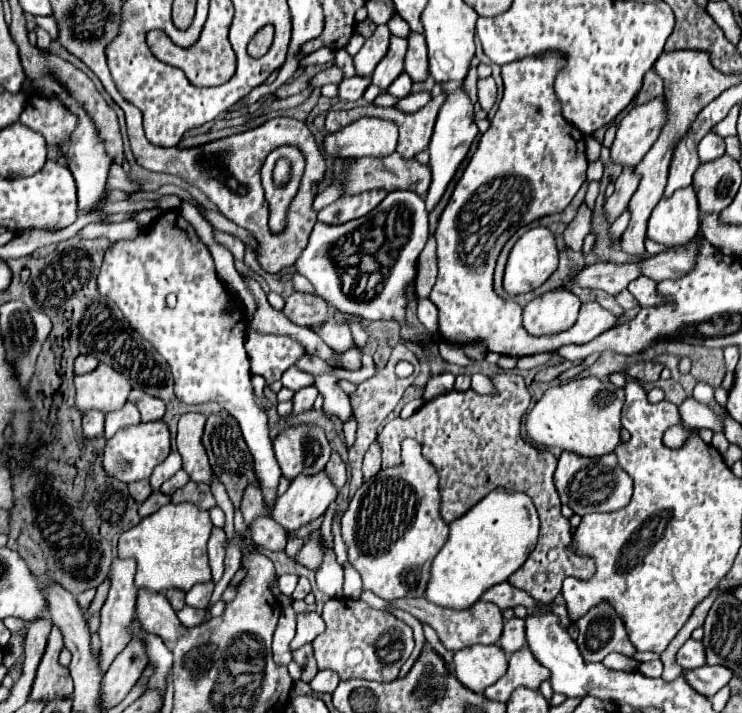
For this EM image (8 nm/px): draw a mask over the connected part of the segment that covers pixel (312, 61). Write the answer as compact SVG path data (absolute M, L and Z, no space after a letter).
M323 47L323 49L319 49L319 51L315 51L315 53L307 55L307 57L303 57L303 65L305 65L305 67L307 67L307 65L323 65L323 63L331 61L333 57L335 57L335 51Z

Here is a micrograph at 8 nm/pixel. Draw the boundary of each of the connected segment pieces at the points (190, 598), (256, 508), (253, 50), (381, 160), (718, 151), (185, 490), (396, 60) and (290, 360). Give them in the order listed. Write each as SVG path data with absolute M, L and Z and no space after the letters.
M213 581L209 583L201 583L201 585L195 585L187 597L185 597L185 603L189 607L195 607L195 609L205 609L209 605L209 599L211 599L211 593L213 593Z
M255 485L245 487L243 497L241 497L241 511L243 511L247 525L251 523L251 519L255 519L255 515L267 515L259 487L255 487Z
M267 25L267 27L259 29L255 33L255 37L251 39L251 43L249 43L249 55L251 57L261 57L263 53L269 51L271 43L273 43L273 27Z
M391 153L387 157L363 157L363 159L353 159L353 161L337 159L333 163L333 177L337 173L343 173L347 179L345 195L357 195L357 193L371 191L371 189L385 189L385 191L409 189L409 191L415 191L419 197L425 197L431 185L429 165L423 165L415 159L403 159L399 153Z
M707 133L701 143L699 143L699 159L701 163L705 161L713 161L717 157L721 157L725 153L725 143L723 137L715 135L715 133Z
M189 481L185 487L181 487L179 491L175 491L171 495L173 503L183 503L183 501L191 501L201 509L211 509L215 507L215 497L211 493L211 485L209 483L195 483Z
M391 37L387 55L381 59L381 63L373 71L373 83L377 87L387 89L405 71L405 65L403 65L405 53L407 53L407 39Z
M247 325L245 349L251 357L251 373L261 375L267 385L281 379L281 375L305 355L305 347L287 335L259 333Z

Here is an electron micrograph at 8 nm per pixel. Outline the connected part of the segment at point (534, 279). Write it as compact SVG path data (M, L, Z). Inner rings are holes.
M547 227L529 229L511 249L511 255L509 255L509 261L505 267L505 277L503 277L505 291L511 295L519 295L519 293L529 293L529 291L537 289L557 269L557 261L559 261L559 253L557 253L555 235Z

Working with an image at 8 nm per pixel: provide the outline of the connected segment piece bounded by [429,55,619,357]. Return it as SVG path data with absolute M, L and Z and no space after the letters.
M543 55L543 59L521 59L501 67L501 75L505 83L503 99L497 107L495 117L491 119L491 127L481 135L479 147L473 153L469 165L465 167L461 179L457 181L451 193L451 199L443 209L435 229L439 275L429 299L439 309L437 331L443 341L457 343L457 345L479 341L491 353L509 355L509 357L529 357L529 355L559 349L569 343L589 343L591 339L605 333L619 321L613 313L603 309L599 303L585 303L581 305L579 317L569 331L563 331L551 337L533 337L521 325L521 307L515 301L503 299L493 291L493 273L495 273L497 257L503 245L509 241L509 237L519 227L529 225L535 219L563 211L577 195L579 187L585 183L585 171L587 171L585 137L581 135L581 131L573 129L561 113L561 103L553 89L557 73L559 73L559 59L551 59L551 55Z

